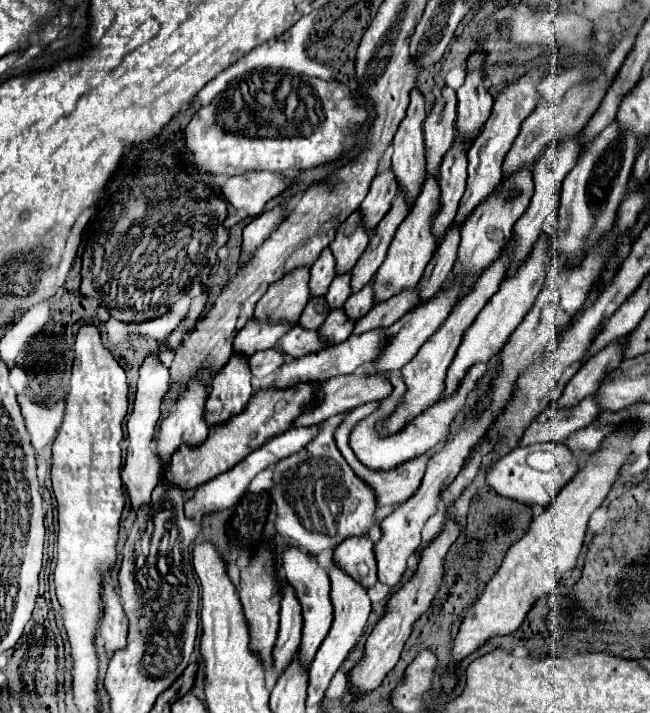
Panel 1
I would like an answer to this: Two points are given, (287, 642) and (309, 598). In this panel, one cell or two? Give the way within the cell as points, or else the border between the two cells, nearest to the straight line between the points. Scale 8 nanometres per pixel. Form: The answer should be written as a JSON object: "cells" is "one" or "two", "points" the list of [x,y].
{"cells":"two","points":[[284,581],[287,581],[293,587],[296,599],[301,605],[303,627],[300,646],[297,648],[295,656]]}

